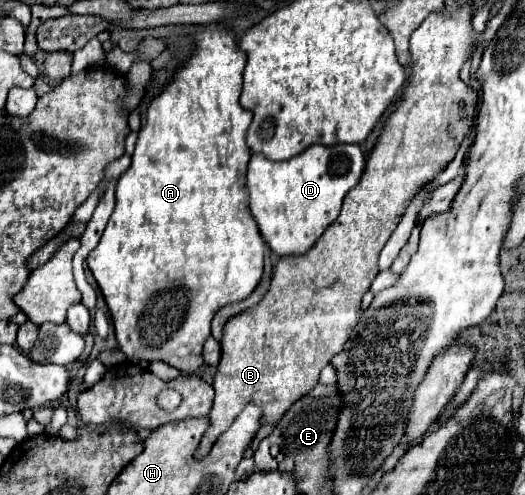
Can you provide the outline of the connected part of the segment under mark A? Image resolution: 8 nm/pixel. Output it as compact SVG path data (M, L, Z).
M210 26L204 32L196 34L198 48L194 50L188 64L178 70L174 80L164 88L160 96L156 96L146 112L146 124L142 126L136 142L136 150L132 154L132 166L118 178L116 184L116 210L108 220L108 226L98 242L98 246L88 256L88 268L92 270L104 300L108 304L108 310L112 314L112 322L116 328L116 340L120 350L126 354L126 358L134 364L148 366L150 362L166 362L174 368L178 368L184 374L192 374L198 368L202 368L202 344L210 334L210 322L214 314L232 302L240 302L252 294L252 290L258 286L264 270L264 240L260 236L260 230L248 210L248 192L246 192L246 166L250 160L250 150L246 146L246 130L252 122L252 112L244 110L238 102L242 92L242 72L246 66L246 54L238 48L234 34L230 30L224 30L220 26Z

